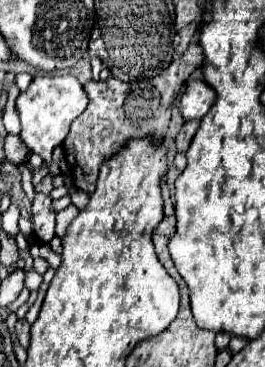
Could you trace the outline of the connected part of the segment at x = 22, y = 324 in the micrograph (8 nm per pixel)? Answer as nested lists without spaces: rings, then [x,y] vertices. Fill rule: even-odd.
[[[18,320],[16,322],[16,338],[20,340],[22,348],[28,348],[28,340],[30,340],[30,324],[26,320]]]

